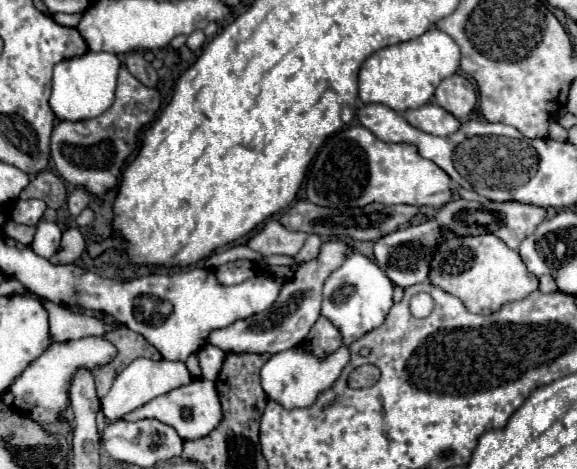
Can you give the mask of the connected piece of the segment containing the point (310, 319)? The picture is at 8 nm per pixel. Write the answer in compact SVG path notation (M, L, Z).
M328 238L322 242L320 252L314 260L304 262L292 276L292 280L288 280L282 290L278 300L272 304L272 308L254 314L250 318L244 320L236 320L234 324L212 332L212 336L208 336L208 342L218 346L224 352L268 352L268 354L276 354L288 348L298 346L306 334L310 332L310 328L314 326L314 322L320 316L320 304L322 304L322 288L324 282L328 280L328 276L340 268L344 264L344 260L352 254L352 246L338 240L338 238Z

